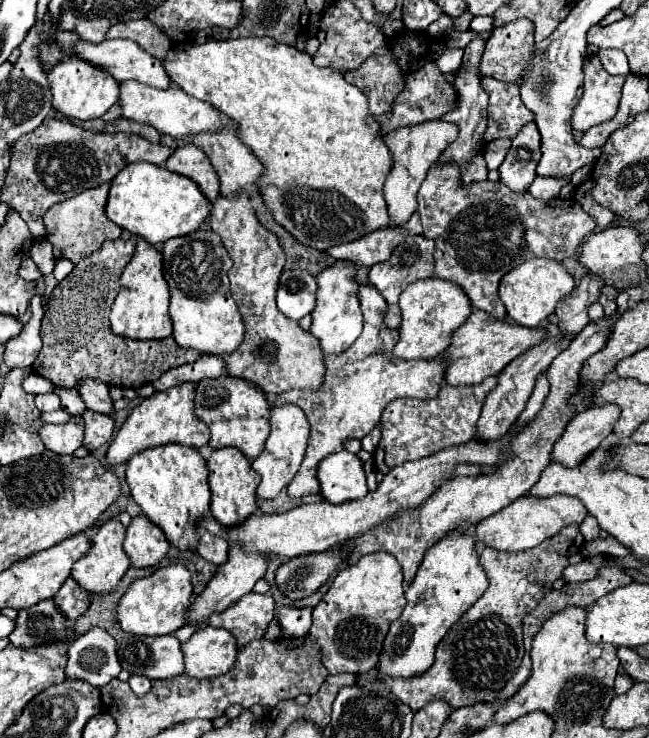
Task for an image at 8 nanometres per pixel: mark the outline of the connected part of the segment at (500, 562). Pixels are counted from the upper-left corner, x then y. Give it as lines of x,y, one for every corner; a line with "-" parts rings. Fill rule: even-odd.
569,525
553,535
553,539
547,539
529,551
509,553
483,547
481,567
489,577
489,587
439,643
435,663
423,675
413,679
381,681
389,685
397,699
401,699
401,703
409,705
413,711
419,711
431,701
445,701
453,709
459,709
493,699
513,677
525,655
521,633
523,617
537,607
539,599
551,589
553,581
561,577
563,569
569,565
567,557
577,553
583,541
585,539
579,533
579,525

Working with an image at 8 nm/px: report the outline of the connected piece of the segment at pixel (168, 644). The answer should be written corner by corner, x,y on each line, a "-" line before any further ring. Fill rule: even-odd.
125,635
117,645
121,667
149,679
167,679
183,673
181,643
173,635
137,637

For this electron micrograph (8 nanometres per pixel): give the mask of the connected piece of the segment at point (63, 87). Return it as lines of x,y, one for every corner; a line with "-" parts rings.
65,59
47,73
49,89
53,91
53,109
69,119
89,121
101,117
119,99
119,83
105,71
89,65
81,59

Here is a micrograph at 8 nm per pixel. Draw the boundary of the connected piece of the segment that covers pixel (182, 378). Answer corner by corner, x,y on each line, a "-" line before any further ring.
199,355
197,361
193,363
185,363
181,367
173,367
169,369
165,375
161,375
161,379
157,379
153,383
155,391
165,391
177,383
185,383
185,381
201,381
205,377
221,377
227,375
225,371
225,363
221,361
219,355

